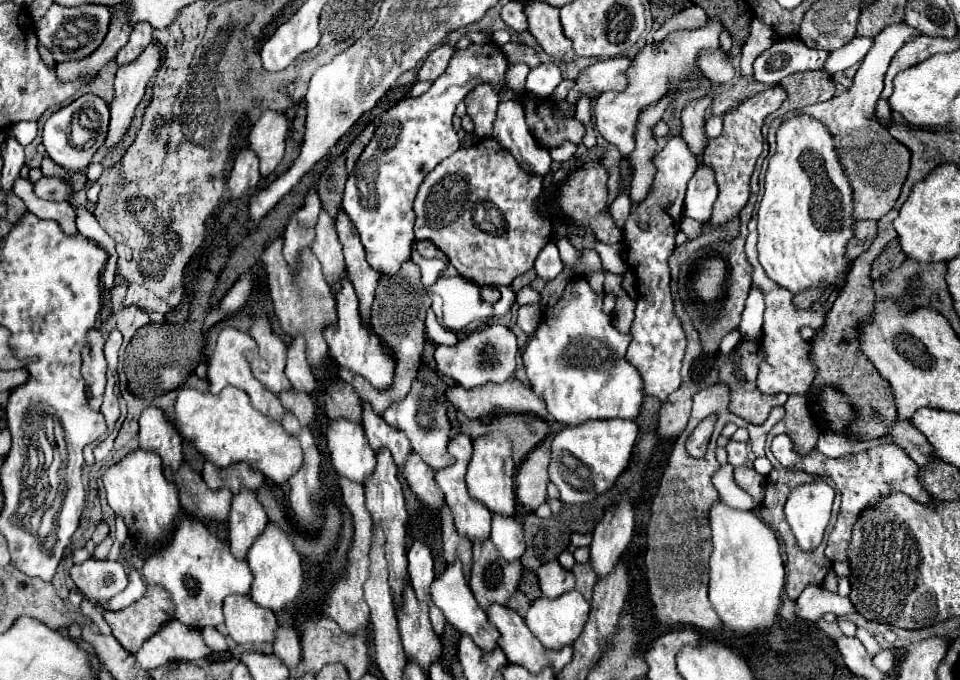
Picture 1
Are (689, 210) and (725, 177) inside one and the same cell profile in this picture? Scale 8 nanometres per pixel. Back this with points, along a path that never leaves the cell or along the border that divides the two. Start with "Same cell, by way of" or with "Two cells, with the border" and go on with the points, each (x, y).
Two cells, with the border (704, 159), (705, 163), (715, 172), (718, 187), (718, 197), (713, 207), (712, 217), (706, 224)

